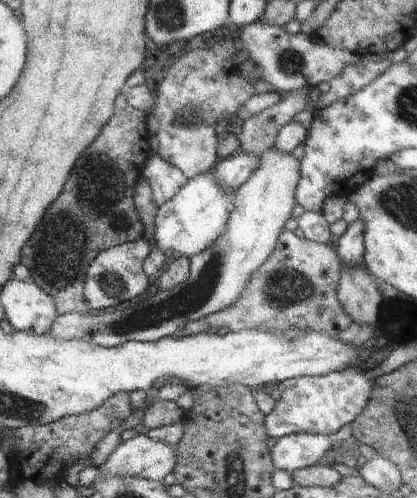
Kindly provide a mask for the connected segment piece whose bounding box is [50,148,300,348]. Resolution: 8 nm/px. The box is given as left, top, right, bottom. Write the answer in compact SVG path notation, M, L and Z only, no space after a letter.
M272 148L258 160L256 170L234 195L234 206L224 232L204 252L190 257L190 276L170 290L157 290L135 301L122 303L121 310L98 314L63 313L56 316L50 328L55 338L88 340L98 346L114 348L128 340L152 342L175 335L188 324L228 309L242 294L250 276L268 260L276 247L284 224L292 217L296 200L294 192L300 179L300 162L293 152Z

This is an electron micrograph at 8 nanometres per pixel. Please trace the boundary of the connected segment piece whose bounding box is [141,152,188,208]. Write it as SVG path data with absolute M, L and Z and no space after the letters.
M151 152L145 160L141 175L145 176L150 184L152 198L157 208L170 200L178 192L178 188L182 188L188 182L188 177L174 164L162 160L156 152Z

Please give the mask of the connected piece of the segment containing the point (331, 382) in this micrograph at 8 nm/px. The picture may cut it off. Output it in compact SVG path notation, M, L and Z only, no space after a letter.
M358 367L342 368L328 372L324 376L298 376L280 382L282 398L275 402L274 409L266 416L264 428L270 438L281 438L290 434L308 433L334 434L345 426L351 424L366 407L370 392L377 384L377 378L370 380L366 371Z

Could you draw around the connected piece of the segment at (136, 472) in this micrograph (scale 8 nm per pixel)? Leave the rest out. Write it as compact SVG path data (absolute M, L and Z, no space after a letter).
M146 432L116 446L108 460L97 466L101 474L108 476L140 476L163 481L173 472L176 464L176 446L150 438Z

